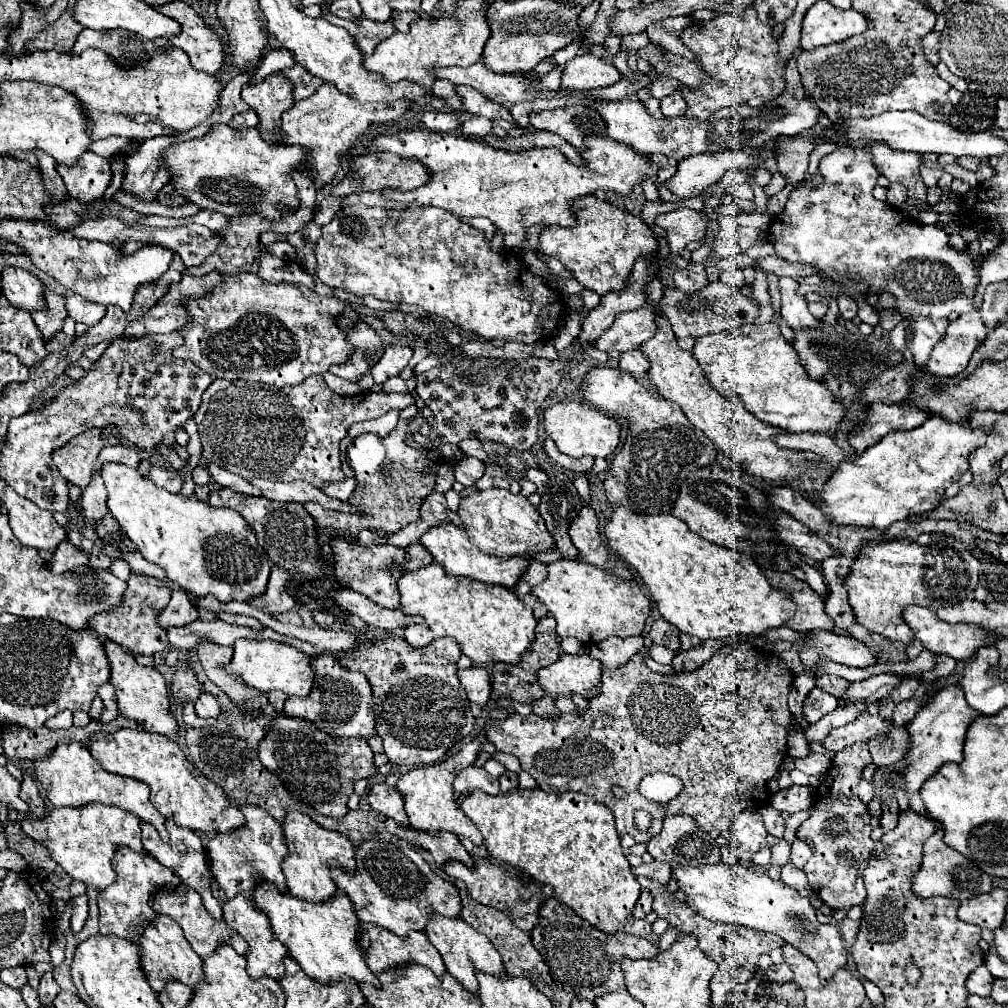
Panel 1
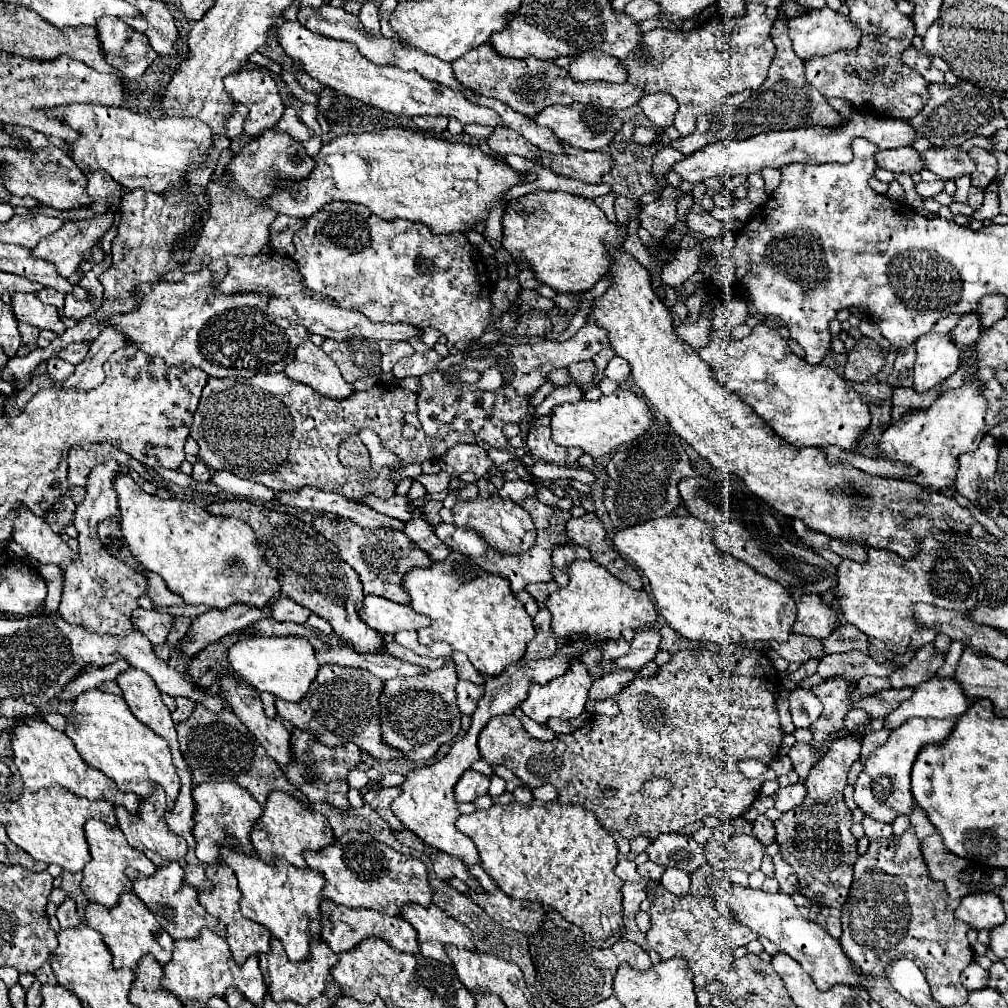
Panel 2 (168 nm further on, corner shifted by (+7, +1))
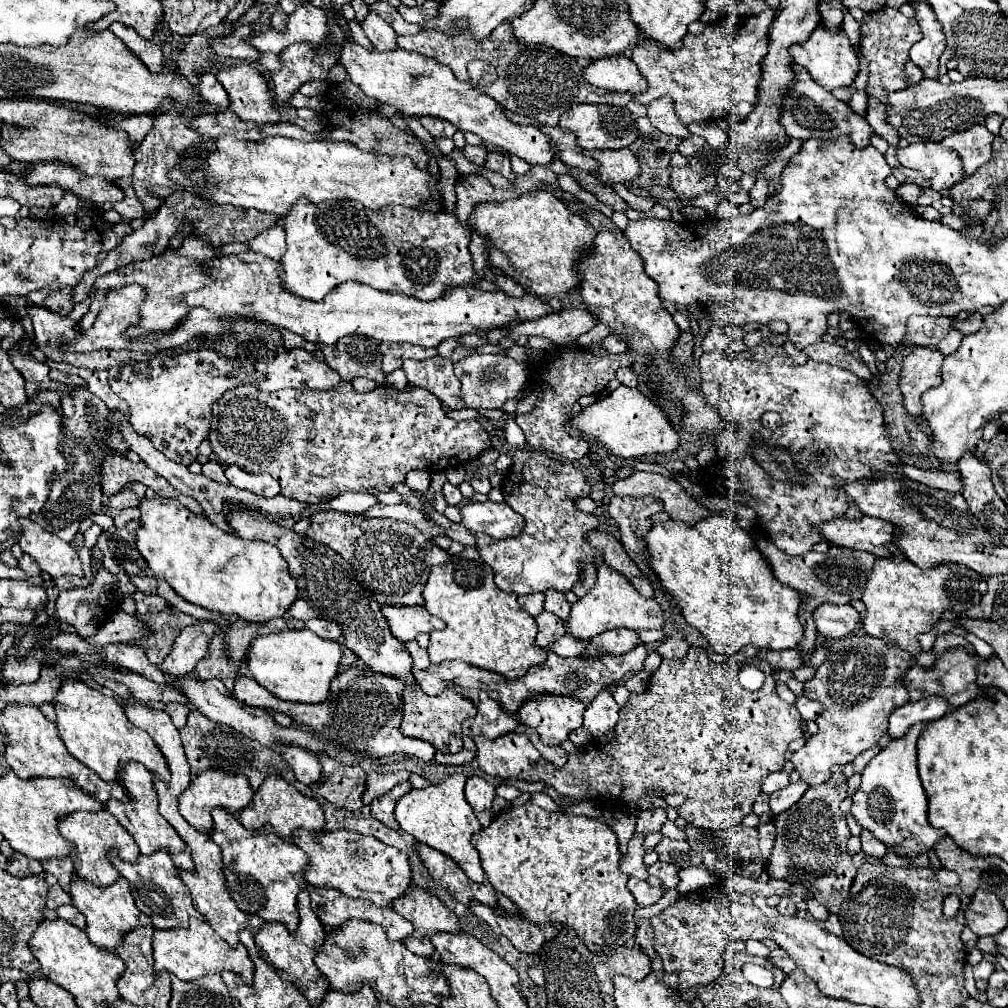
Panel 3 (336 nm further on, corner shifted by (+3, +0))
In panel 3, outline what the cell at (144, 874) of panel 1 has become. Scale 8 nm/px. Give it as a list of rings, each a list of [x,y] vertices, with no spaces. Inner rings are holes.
[[[101,808],[99,812],[71,812],[71,814],[67,814],[67,816],[57,820],[57,828],[59,828],[59,834],[67,842],[73,844],[73,850],[71,850],[69,858],[73,860],[77,876],[85,878],[89,882],[95,882],[97,886],[113,884],[113,880],[119,878],[119,872],[107,860],[107,852],[111,848],[117,848],[119,850],[119,858],[125,860],[125,862],[135,862],[135,858],[139,856],[139,848],[137,848],[135,840],[115,820],[115,816],[111,816],[111,812],[107,812],[105,808]]]

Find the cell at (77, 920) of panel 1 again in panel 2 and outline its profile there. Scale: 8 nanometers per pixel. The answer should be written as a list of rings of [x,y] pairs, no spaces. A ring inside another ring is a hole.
[[[65,899],[59,909],[57,909],[57,919],[59,919],[59,925],[61,929],[69,929],[69,927],[75,927],[81,923],[79,915],[77,915],[77,907],[75,907],[75,901],[73,899]]]

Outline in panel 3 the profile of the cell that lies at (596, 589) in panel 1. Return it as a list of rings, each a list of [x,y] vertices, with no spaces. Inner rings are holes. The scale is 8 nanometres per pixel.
[[[607,564],[599,566],[595,586],[587,596],[583,596],[579,602],[571,606],[571,616],[567,620],[567,630],[579,640],[589,640],[611,628],[645,630],[645,628],[661,628],[661,626],[663,626],[663,614],[657,600],[641,596],[623,574],[609,568]]]

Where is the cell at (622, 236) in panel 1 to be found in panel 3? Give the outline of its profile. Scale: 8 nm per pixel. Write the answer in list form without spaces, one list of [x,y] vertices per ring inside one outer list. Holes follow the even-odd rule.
[[[543,190],[505,202],[479,202],[469,216],[469,226],[485,240],[489,264],[523,286],[527,294],[539,298],[551,298],[579,286],[581,276],[573,266],[595,238],[591,224],[579,220],[559,198]]]

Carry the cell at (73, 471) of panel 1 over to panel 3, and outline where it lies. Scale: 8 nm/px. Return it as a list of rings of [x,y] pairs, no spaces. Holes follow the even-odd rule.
[[[125,456],[105,458],[105,462],[101,466],[103,494],[113,496],[113,494],[121,492],[123,486],[129,484],[129,482],[141,482],[161,498],[177,498],[191,512],[205,516],[203,510],[199,508],[197,500],[193,500],[189,496],[183,496],[181,492],[171,488],[171,484],[167,484],[167,480],[163,480],[163,476],[159,476],[157,472],[151,472],[151,468],[147,468],[143,462],[131,462]]]

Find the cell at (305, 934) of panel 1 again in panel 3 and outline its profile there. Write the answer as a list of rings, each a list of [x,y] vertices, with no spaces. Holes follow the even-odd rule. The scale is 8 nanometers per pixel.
[[[215,808],[211,816],[211,838],[221,846],[225,886],[231,892],[235,904],[247,914],[259,916],[265,922],[281,922],[291,932],[295,932],[299,926],[297,894],[305,886],[303,870],[307,868],[307,856],[303,850],[279,838],[277,832],[269,828],[269,824],[257,830],[247,830],[237,820],[237,816],[229,814],[223,808]]]

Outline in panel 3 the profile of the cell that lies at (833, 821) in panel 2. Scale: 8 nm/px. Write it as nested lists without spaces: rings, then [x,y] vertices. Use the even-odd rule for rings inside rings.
[[[835,768],[833,776],[825,784],[811,786],[803,794],[803,800],[795,804],[795,808],[789,808],[787,812],[781,812],[773,818],[777,838],[767,860],[767,872],[771,878],[787,880],[791,884],[803,884],[807,890],[811,890],[815,900],[827,906],[831,914],[839,912],[839,906],[847,898],[857,872],[845,848],[851,834],[845,824],[845,816],[839,810],[839,804],[845,796],[847,778],[843,776],[841,768]]]

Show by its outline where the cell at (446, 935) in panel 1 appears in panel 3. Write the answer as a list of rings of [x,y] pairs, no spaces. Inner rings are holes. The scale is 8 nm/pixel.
[[[411,886],[407,896],[391,902],[391,908],[413,924],[411,936],[403,940],[407,950],[417,956],[429,958],[435,948],[431,944],[431,934],[437,932],[461,932],[455,912],[451,912],[435,894],[425,888]]]

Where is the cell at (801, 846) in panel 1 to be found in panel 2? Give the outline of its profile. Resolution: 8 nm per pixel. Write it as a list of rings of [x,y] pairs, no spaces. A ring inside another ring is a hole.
[[[777,853],[773,857],[773,865],[775,865],[775,877],[779,881],[779,891],[793,895],[797,891],[797,873],[795,869],[781,859],[781,853]]]

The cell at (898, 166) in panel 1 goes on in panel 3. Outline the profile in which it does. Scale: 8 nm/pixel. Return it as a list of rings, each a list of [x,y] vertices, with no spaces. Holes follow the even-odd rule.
[[[941,142],[909,144],[897,150],[897,158],[905,168],[921,172],[937,192],[951,188],[963,178],[963,162],[957,152],[945,148]]]

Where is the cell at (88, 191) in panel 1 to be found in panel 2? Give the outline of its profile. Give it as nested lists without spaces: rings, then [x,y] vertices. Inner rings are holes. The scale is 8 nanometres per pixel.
[[[93,171],[91,175],[87,175],[87,195],[91,199],[87,207],[95,215],[99,215],[99,213],[105,213],[107,207],[113,207],[113,209],[119,207],[121,187],[113,179],[107,179],[103,171]]]

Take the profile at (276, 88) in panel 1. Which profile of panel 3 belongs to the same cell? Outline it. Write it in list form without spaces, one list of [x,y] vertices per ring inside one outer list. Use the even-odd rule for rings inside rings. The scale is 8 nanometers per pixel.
[[[237,64],[217,72],[217,80],[229,94],[229,108],[247,122],[277,124],[279,110],[263,74],[251,64]]]

